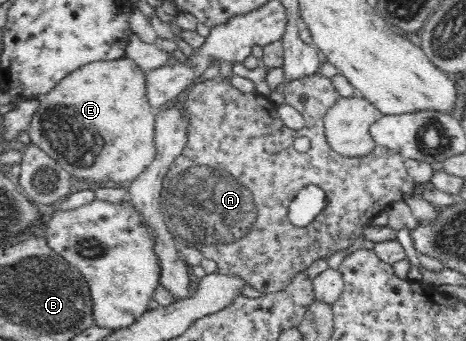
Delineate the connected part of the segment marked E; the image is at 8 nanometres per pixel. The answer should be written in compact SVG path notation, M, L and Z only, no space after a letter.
M127 57L114 61L87 64L59 85L47 96L41 96L41 105L34 113L29 129L31 142L49 154L71 175L89 181L132 182L146 167L151 165L156 154L155 109L147 96L147 73Z

